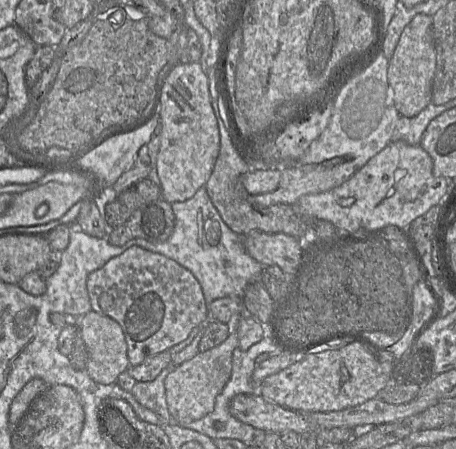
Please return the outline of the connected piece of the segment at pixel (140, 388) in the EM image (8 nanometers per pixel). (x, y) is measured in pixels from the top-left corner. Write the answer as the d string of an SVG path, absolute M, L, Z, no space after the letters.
M172 364L164 368L158 376L148 382L137 382L130 391L134 398L144 407L155 412L161 419L170 419L166 402L164 381L177 366Z

